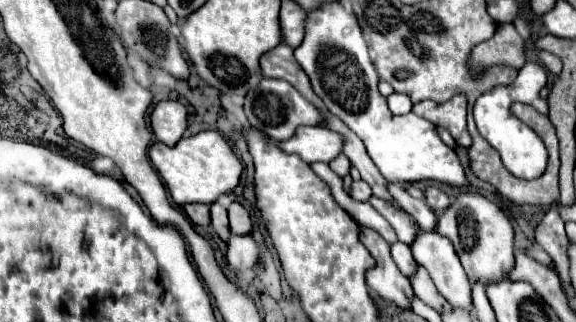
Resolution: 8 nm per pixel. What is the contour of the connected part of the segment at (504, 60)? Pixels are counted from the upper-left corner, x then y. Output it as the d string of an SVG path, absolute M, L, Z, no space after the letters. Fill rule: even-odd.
M511 23L499 25L493 39L483 41L473 49L471 61L477 69L489 65L509 65L521 69L521 65L525 65L525 41Z

